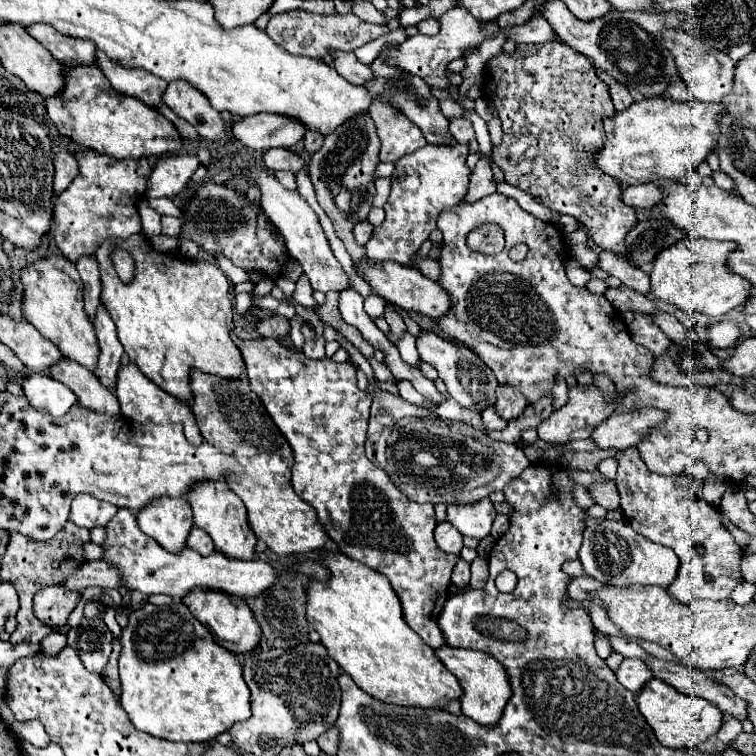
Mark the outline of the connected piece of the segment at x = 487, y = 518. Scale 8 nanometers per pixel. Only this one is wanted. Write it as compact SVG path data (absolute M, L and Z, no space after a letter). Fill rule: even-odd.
M480 499L476 503L454 503L448 505L448 521L466 537L484 539L490 535L494 521L494 507L490 499Z

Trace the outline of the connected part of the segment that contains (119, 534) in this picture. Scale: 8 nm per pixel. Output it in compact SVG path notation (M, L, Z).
M118 509L118 513L106 525L106 531L108 537L104 541L106 547L104 561L112 563L116 569L122 571L124 575L122 585L126 585L128 589L140 589L144 595L166 593L170 597L182 599L194 587L202 587L202 589L222 591L240 599L248 599L248 597L260 597L262 593L266 593L268 589L280 583L280 571L276 571L270 563L260 559L240 561L226 557L218 551L204 557L204 555L196 555L196 551L188 547L180 555L172 555L164 547L160 547L152 537L140 531L138 519L128 509Z

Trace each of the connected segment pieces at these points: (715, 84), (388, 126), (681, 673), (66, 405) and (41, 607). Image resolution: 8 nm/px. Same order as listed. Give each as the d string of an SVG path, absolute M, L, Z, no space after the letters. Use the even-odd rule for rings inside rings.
M664 31L664 41L666 41L668 51L674 55L674 61L684 81L688 83L688 87L692 89L692 95L698 101L722 101L728 93L732 93L734 61L726 53L710 45L704 45L702 41L688 35L686 31Z
M374 99L370 105L370 115L382 141L381 162L396 163L404 155L410 155L426 145L418 125L408 121L400 111L394 111L392 105Z
M652 657L650 663L646 663L654 677L666 681L668 685L676 687L678 691L684 691L688 695L696 695L696 697L704 697L706 701L714 703L724 715L736 717L738 721L746 719L746 703L742 699L738 699L732 689L716 679L712 679L710 675L696 671L696 669L686 669L684 665L678 663L668 663L662 659Z
M34 373L22 383L28 403L36 411L48 411L54 417L64 417L76 403L76 395L68 391L60 381L52 379L46 373Z
M62 585L44 587L44 591L36 593L34 611L42 623L48 623L52 627L64 627L66 619L80 603L80 599L82 599L80 591L68 591Z

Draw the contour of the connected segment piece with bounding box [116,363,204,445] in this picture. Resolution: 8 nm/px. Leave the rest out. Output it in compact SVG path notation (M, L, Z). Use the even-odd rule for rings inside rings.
M128 363L128 365L120 367L118 385L116 385L116 397L120 401L124 417L128 417L128 419L132 419L136 423L146 423L146 421L152 421L152 423L180 423L188 443L192 443L192 445L204 443L204 437L202 437L202 433L200 433L200 429L196 425L196 417L192 415L190 407L184 401L180 401L180 399L168 395L166 391L162 391L134 363Z

